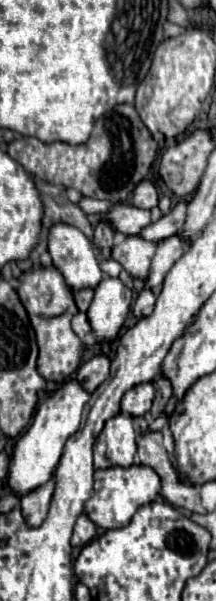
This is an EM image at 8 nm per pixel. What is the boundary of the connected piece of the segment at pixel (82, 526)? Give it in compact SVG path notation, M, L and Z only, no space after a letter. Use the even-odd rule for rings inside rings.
M80 514L80 518L74 524L74 534L72 534L72 546L84 546L96 536L96 524L86 516Z

